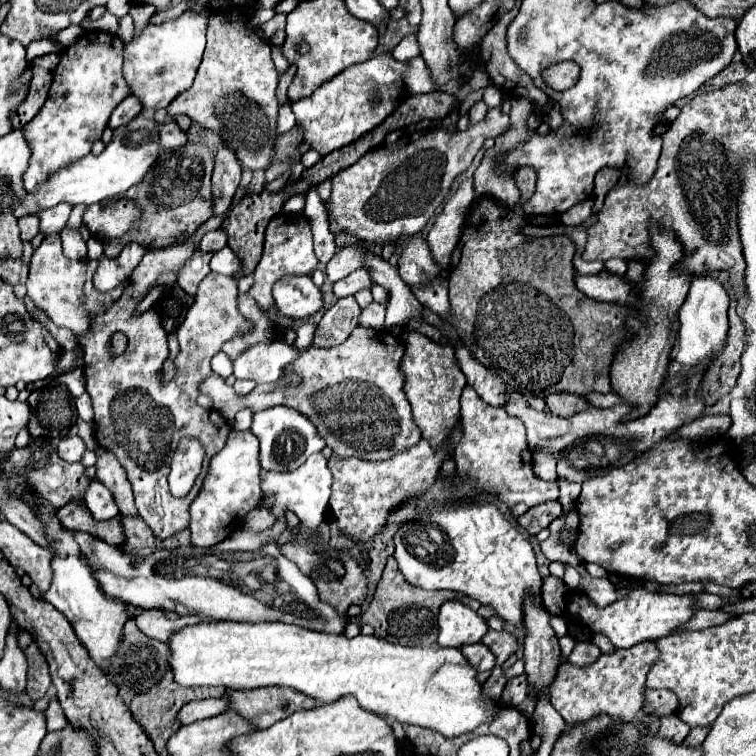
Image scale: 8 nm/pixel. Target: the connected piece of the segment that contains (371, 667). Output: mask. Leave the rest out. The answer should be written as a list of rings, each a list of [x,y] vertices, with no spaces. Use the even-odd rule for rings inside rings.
[[[281,622],[195,624],[179,630],[179,634],[173,634],[169,648],[169,666],[173,668],[175,680],[181,686],[225,686],[231,690],[285,686],[323,704],[335,702],[345,694],[353,694],[363,710],[375,712],[383,718],[393,718],[401,724],[429,728],[447,738],[455,738],[473,732],[483,724],[491,724],[497,718],[499,708],[503,708],[501,700],[483,692],[483,684],[477,680],[479,672],[469,664],[459,648],[407,648],[377,636],[359,634],[355,638],[347,638],[343,634],[315,632]]]

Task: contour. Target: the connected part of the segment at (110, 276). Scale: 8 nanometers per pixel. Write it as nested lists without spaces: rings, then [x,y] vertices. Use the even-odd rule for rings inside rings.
[[[133,242],[133,244],[127,244],[115,260],[101,258],[99,268],[93,276],[95,288],[99,288],[101,292],[113,290],[119,282],[123,282],[131,274],[131,270],[139,264],[143,254],[145,254],[145,248]]]

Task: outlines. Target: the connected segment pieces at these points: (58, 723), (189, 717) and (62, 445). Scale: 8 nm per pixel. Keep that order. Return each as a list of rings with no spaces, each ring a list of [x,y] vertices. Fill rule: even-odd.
[[[52,697],[49,702],[49,708],[45,710],[47,716],[47,730],[61,730],[67,724],[67,718],[61,710],[60,703],[56,697]]]
[[[225,696],[221,698],[209,698],[209,700],[193,700],[181,708],[177,714],[181,724],[191,724],[203,718],[211,718],[217,714],[223,714],[229,710],[229,700]]]
[[[73,436],[73,438],[65,438],[59,442],[57,454],[61,454],[61,458],[65,458],[67,462],[79,462],[83,458],[85,450],[87,450],[85,442],[79,436]]]

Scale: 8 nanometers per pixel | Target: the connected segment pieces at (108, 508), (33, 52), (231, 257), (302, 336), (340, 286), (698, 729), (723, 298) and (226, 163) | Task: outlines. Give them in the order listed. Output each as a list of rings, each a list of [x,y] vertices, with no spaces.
[[[93,480],[93,486],[89,486],[89,494],[85,496],[85,504],[91,510],[95,520],[111,520],[119,514],[113,494],[99,480]]]
[[[42,39],[39,41],[34,41],[26,48],[27,60],[31,62],[31,60],[36,57],[53,52],[60,53],[62,50],[63,46],[56,40],[54,40],[54,45],[53,40],[50,41],[48,39]]]
[[[229,246],[215,252],[211,258],[211,270],[223,276],[235,276],[241,272],[241,258],[237,256],[237,252],[233,252]]]
[[[303,324],[299,330],[297,330],[297,338],[295,342],[291,344],[293,348],[301,350],[301,348],[307,348],[311,342],[313,342],[313,334],[315,334],[315,324]]]
[[[359,268],[357,272],[349,274],[347,278],[339,280],[335,286],[333,286],[333,292],[339,296],[339,298],[345,298],[345,296],[353,296],[357,294],[359,290],[363,288],[371,288],[373,286],[373,280],[371,280],[371,274],[369,274],[369,268]]]
[[[695,726],[695,728],[689,730],[689,734],[687,734],[685,740],[687,740],[689,746],[701,746],[703,740],[707,738],[707,732],[709,732],[709,728],[705,728],[705,726]]]
[[[695,276],[691,280],[691,290],[679,308],[679,352],[675,360],[681,364],[681,374],[689,374],[691,368],[699,362],[711,362],[717,352],[723,350],[727,338],[727,308],[729,308],[729,294],[723,284],[713,276]]]
[[[219,144],[219,152],[215,156],[215,170],[213,170],[213,194],[215,194],[215,214],[221,216],[227,212],[231,198],[241,180],[241,166],[229,148]]]

